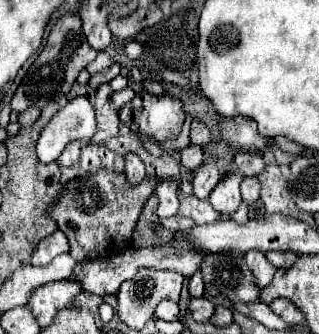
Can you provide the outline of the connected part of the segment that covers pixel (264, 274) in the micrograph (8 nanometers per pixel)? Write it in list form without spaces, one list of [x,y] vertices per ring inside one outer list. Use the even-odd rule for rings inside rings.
[[[249,250],[247,256],[245,256],[245,260],[251,266],[251,272],[257,276],[259,286],[265,288],[271,282],[273,274],[275,274],[275,266],[267,260],[267,256],[261,250]]]

